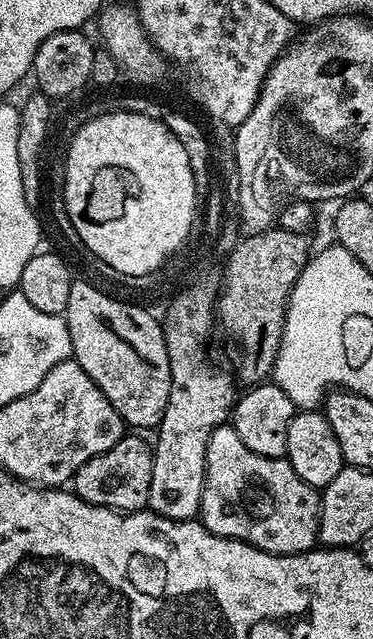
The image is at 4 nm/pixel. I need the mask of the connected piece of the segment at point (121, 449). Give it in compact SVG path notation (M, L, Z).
M125 435L110 451L94 455L79 469L70 485L76 496L91 505L101 505L117 511L140 511L147 506L152 474L153 446L143 441L140 435Z

